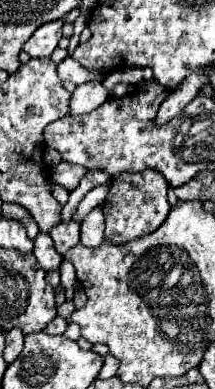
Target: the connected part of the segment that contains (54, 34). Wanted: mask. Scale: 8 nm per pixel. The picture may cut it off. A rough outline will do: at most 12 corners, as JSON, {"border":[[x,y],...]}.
{"border":[[63,21],[41,25],[23,45],[31,57],[51,57]]}

